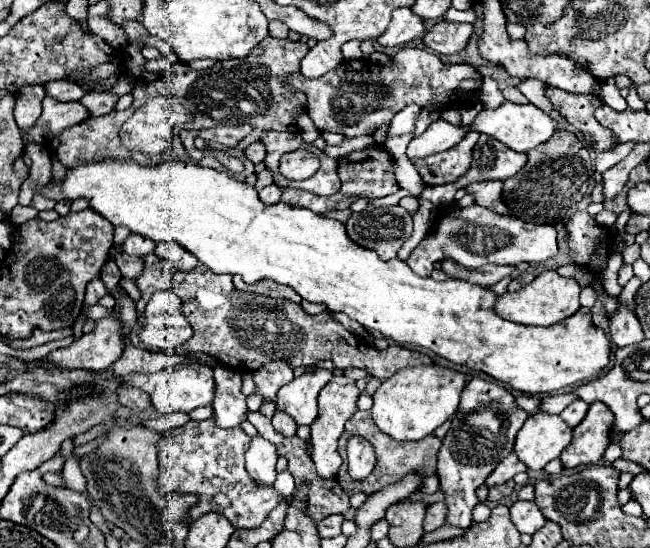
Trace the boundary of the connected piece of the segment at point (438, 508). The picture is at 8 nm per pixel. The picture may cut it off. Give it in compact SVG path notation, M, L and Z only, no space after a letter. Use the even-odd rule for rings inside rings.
M437 502L437 504L431 504L429 508L427 508L427 514L425 514L425 532L433 532L433 530L437 530L439 526L443 526L445 524L445 512L447 512L447 508L445 508L445 502Z

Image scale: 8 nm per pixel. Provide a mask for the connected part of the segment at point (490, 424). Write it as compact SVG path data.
M473 378L461 394L461 404L453 416L451 428L443 438L443 446L437 454L437 476L441 490L445 492L445 502L449 506L447 524L467 528L473 518L471 512L479 504L477 488L487 480L495 466L513 452L515 436L527 420L527 412L515 404L515 398L501 386Z

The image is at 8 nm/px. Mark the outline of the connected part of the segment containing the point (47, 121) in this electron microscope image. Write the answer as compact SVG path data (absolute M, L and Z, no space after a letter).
M45 96L43 114L35 122L35 126L21 132L21 136L23 136L25 144L33 142L33 144L45 146L45 142L51 142L61 130L65 130L73 124L79 124L87 118L89 118L89 112L85 110L85 106L81 102L57 102L49 96Z

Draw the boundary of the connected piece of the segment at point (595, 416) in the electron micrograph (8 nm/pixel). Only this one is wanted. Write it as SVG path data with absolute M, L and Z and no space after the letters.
M593 402L585 420L573 428L571 444L561 452L561 462L565 468L589 466L603 458L609 444L609 432L613 426L613 412L601 402Z

